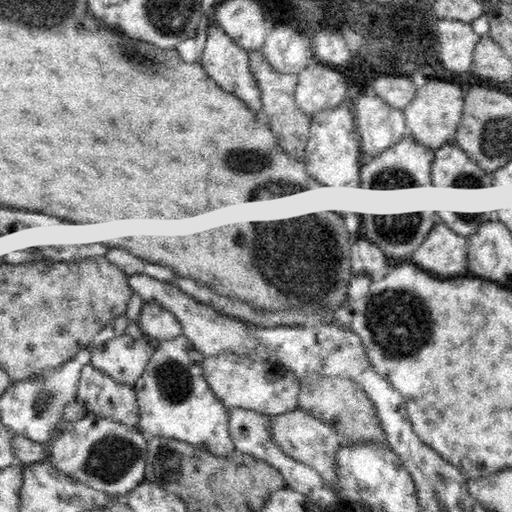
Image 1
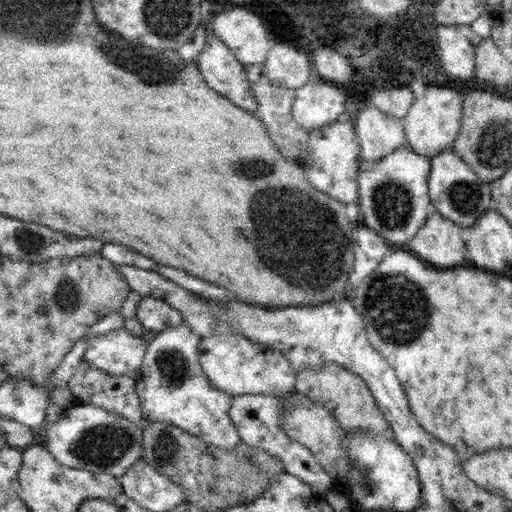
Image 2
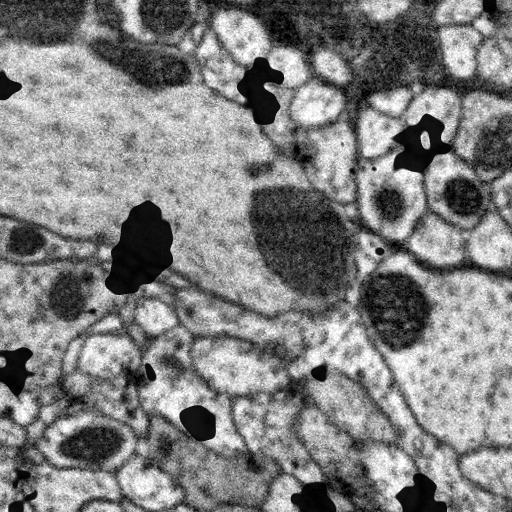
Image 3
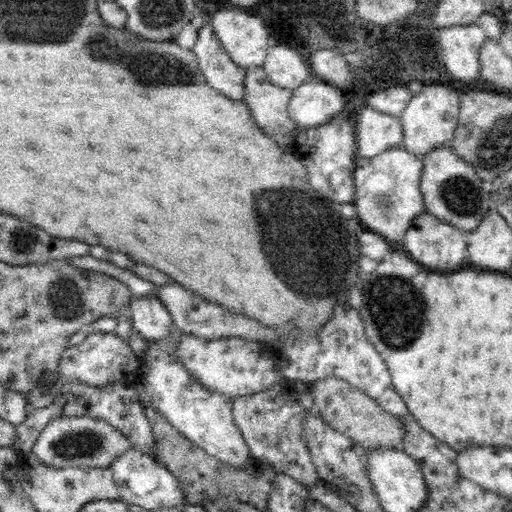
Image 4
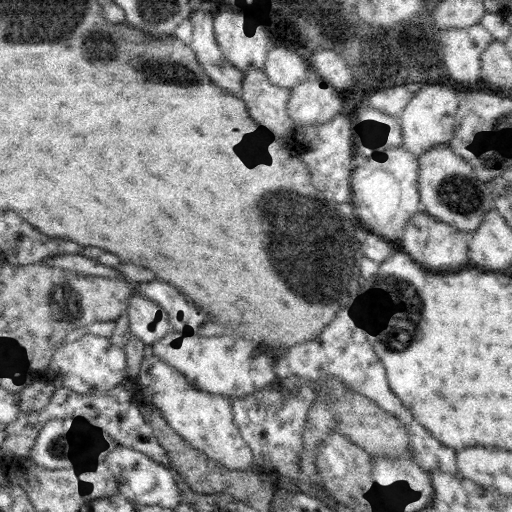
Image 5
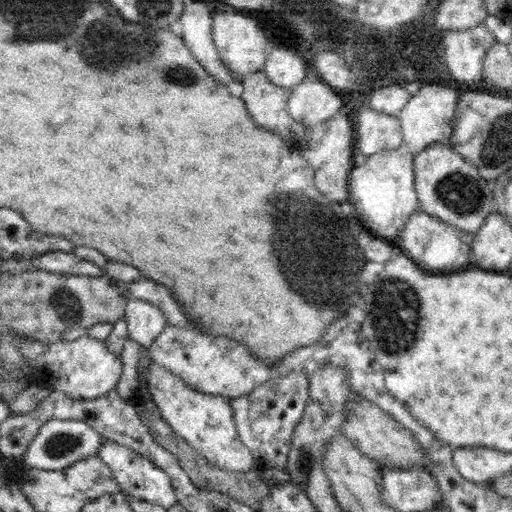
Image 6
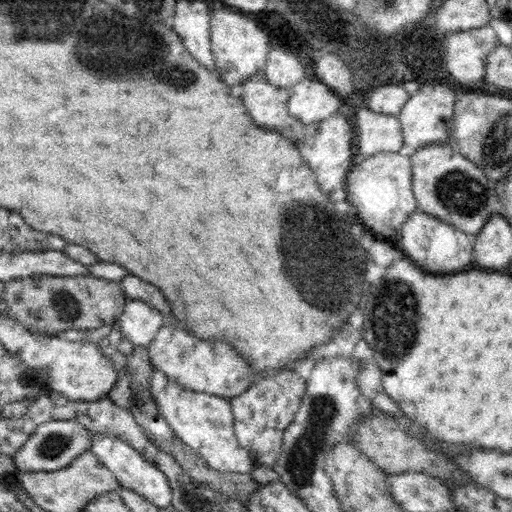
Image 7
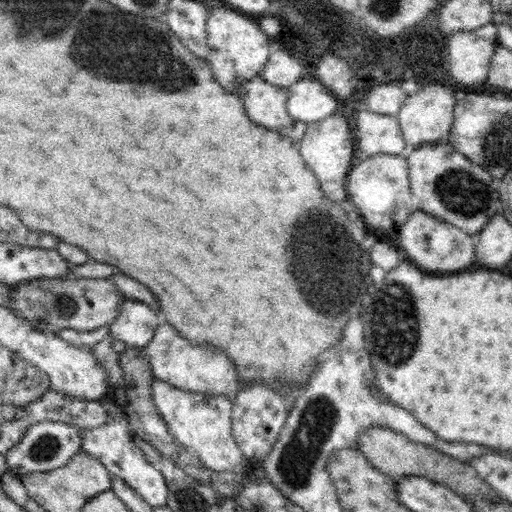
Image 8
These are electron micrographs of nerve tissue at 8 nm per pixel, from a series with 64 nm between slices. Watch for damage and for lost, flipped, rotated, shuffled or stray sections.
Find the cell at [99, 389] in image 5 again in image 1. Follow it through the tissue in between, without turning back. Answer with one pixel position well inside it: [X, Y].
[125, 358]

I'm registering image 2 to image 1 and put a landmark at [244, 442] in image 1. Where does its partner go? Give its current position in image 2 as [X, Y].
[243, 427]

